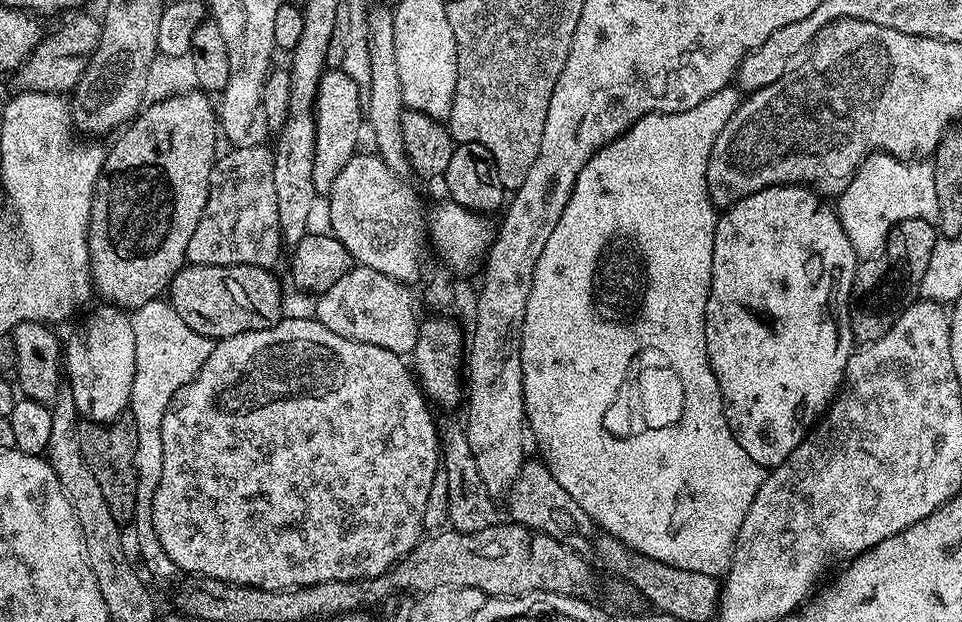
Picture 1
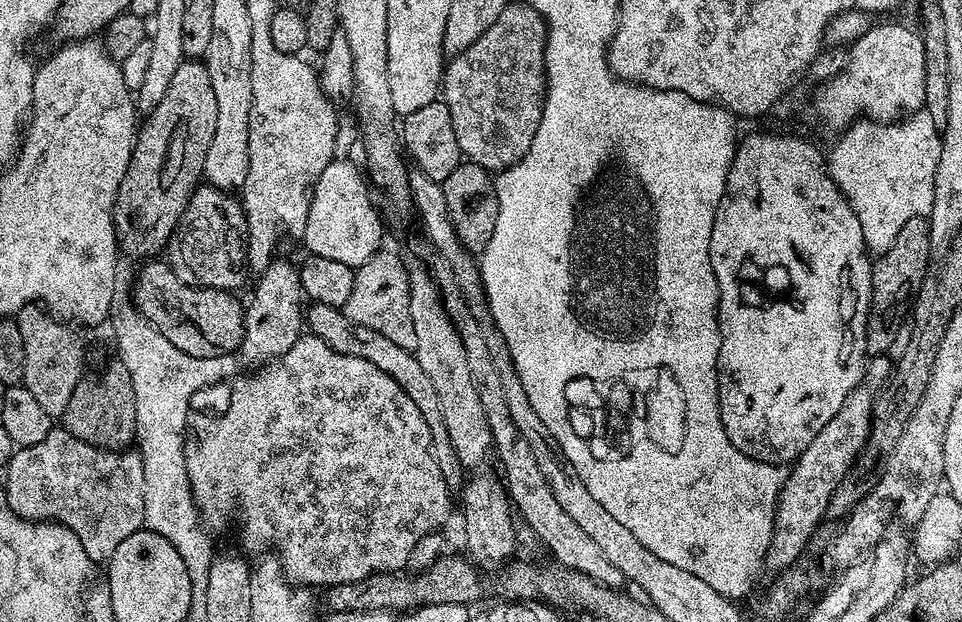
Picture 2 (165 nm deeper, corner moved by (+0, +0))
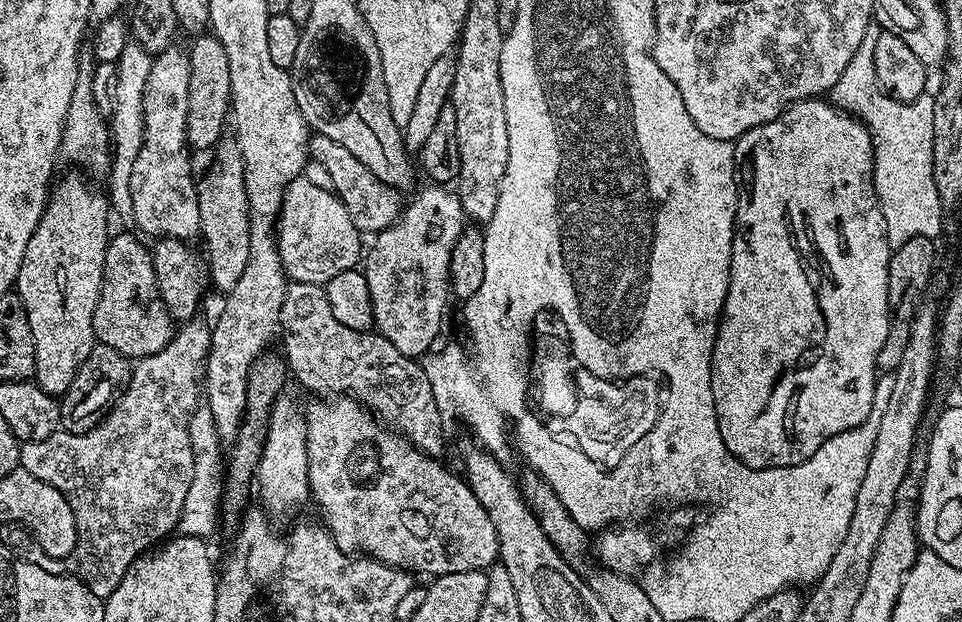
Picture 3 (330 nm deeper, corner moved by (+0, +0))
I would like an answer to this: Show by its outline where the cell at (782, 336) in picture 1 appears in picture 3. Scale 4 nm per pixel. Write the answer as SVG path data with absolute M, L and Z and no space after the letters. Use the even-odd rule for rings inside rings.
M824 98L800 100L797 104L793 104L792 107L784 109L783 114L778 118L774 118L770 122L766 122L757 128L752 128L747 134L735 141L734 147L738 157L739 176L734 232L738 238L732 241L730 282L728 283L728 293L726 294L724 311L720 317L720 329L716 331L716 345L712 351L714 410L718 418L718 430L722 434L722 442L726 442L726 450L730 450L730 454L734 458L738 458L747 468L789 468L798 462L806 462L810 458L810 454L814 454L814 450L818 450L818 446L822 446L822 442L834 438L834 434L842 434L846 430L856 428L862 422L866 422L866 418L870 414L872 403L874 402L874 394L876 393L876 378L878 375L876 359L878 358L878 350L882 350L882 342L886 342L886 334L890 327L890 321L888 321L888 300L890 301L888 267L890 266L890 258L894 250L888 244L888 239L886 238L886 222L882 218L882 210L880 209L880 203L876 197L876 191L874 190L874 182L872 181L872 139L868 133L868 127L864 125L863 120L856 119L856 117L851 116L849 112L844 111L843 108L833 107L833 105Z

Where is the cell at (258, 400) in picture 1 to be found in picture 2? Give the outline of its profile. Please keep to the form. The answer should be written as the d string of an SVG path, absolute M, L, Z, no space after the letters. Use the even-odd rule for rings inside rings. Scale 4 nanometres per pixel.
M301 334L298 342L294 342L294 346L290 346L290 350L286 350L279 360L269 360L267 364L249 372L252 373L245 380L235 381L237 384L232 388L228 409L217 420L212 416L204 416L197 424L195 421L196 441L193 444L191 441L184 449L190 490L204 527L213 533L220 532L236 515L240 515L241 542L255 554L263 553L267 544L273 544L276 547L273 548L275 555L280 557L284 566L284 575L296 586L327 590L336 584L358 582L374 572L403 569L409 563L415 544L423 541L429 535L427 532L447 522L454 500L453 493L446 486L446 478L442 478L438 458L434 458L430 426L426 426L426 418L422 418L422 410L414 406L410 394L406 394L406 390L402 390L402 386L398 386L398 382L394 382L394 378L390 378L390 374L380 370L374 362L342 354L322 338L311 334Z

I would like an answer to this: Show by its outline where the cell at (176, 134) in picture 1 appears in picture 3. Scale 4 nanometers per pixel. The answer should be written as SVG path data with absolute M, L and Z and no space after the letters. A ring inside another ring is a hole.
M211 34L197 35L192 46L188 48L190 57L190 84L188 84L189 100L187 112L187 143L200 150L206 148L211 149L218 144L223 137L222 130L225 128L230 116L232 91L230 90L230 68L229 58L226 57L226 50L223 49L222 44L218 42L216 36Z

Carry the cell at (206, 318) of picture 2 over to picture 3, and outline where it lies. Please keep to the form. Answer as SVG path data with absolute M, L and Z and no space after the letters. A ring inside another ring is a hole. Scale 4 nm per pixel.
M128 230L111 237L106 250L106 262L102 274L102 286L98 294L98 306L94 306L94 334L97 341L114 350L118 354L129 358L139 358L158 354L172 341L174 335L174 321L168 313L168 308L160 301L160 290L156 286L156 272L152 269L152 253L149 245L143 244L139 235L131 236Z

